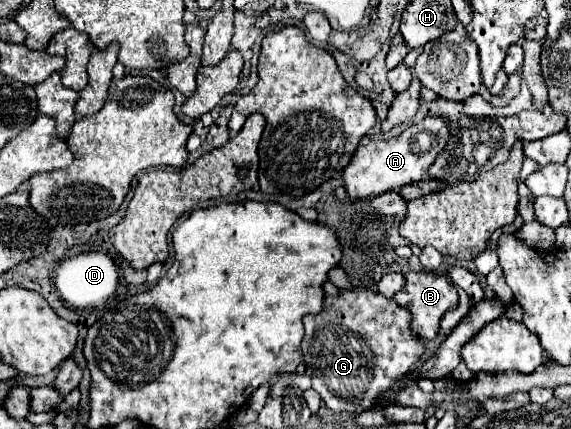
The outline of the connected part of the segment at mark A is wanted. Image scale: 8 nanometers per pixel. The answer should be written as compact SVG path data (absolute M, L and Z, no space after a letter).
M426 117L424 121L410 125L398 137L392 139L372 139L360 145L352 155L350 163L342 169L344 189L350 199L368 199L386 191L398 191L402 185L422 181L428 167L434 163L436 155L446 147L450 139L450 123L442 117Z

